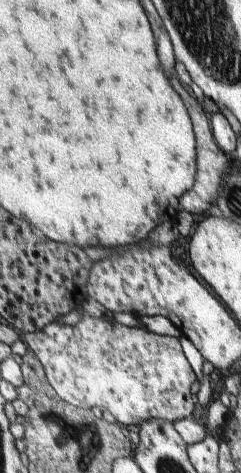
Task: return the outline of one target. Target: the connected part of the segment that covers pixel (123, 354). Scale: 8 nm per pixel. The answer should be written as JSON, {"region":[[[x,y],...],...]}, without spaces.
{"region":[[[78,308],[82,319],[71,326],[64,323],[52,323],[38,332],[22,335],[27,348],[41,362],[47,379],[55,393],[68,404],[78,408],[94,408],[108,410],[117,422],[137,429],[149,418],[161,418],[176,421],[194,412],[194,398],[190,394],[190,385],[197,379],[188,364],[179,338],[157,335],[142,324],[126,328],[113,320],[108,328],[108,320],[88,315],[83,308]]]}

